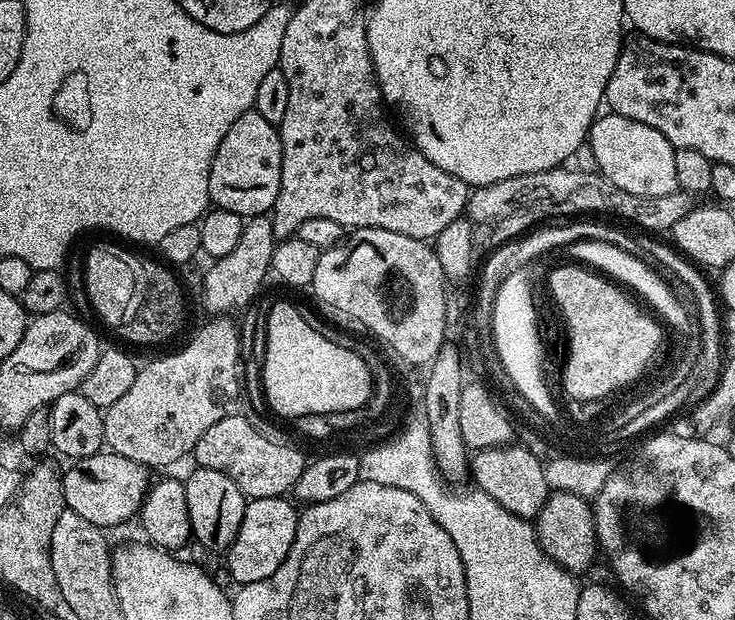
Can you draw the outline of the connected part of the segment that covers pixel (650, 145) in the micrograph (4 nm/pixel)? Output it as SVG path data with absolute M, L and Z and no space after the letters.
M611 114L597 115L588 131L587 147L592 147L592 160L595 167L614 186L630 190L630 194L670 194L677 191L678 178L674 171L676 149L654 126L646 126L634 118L622 118Z

